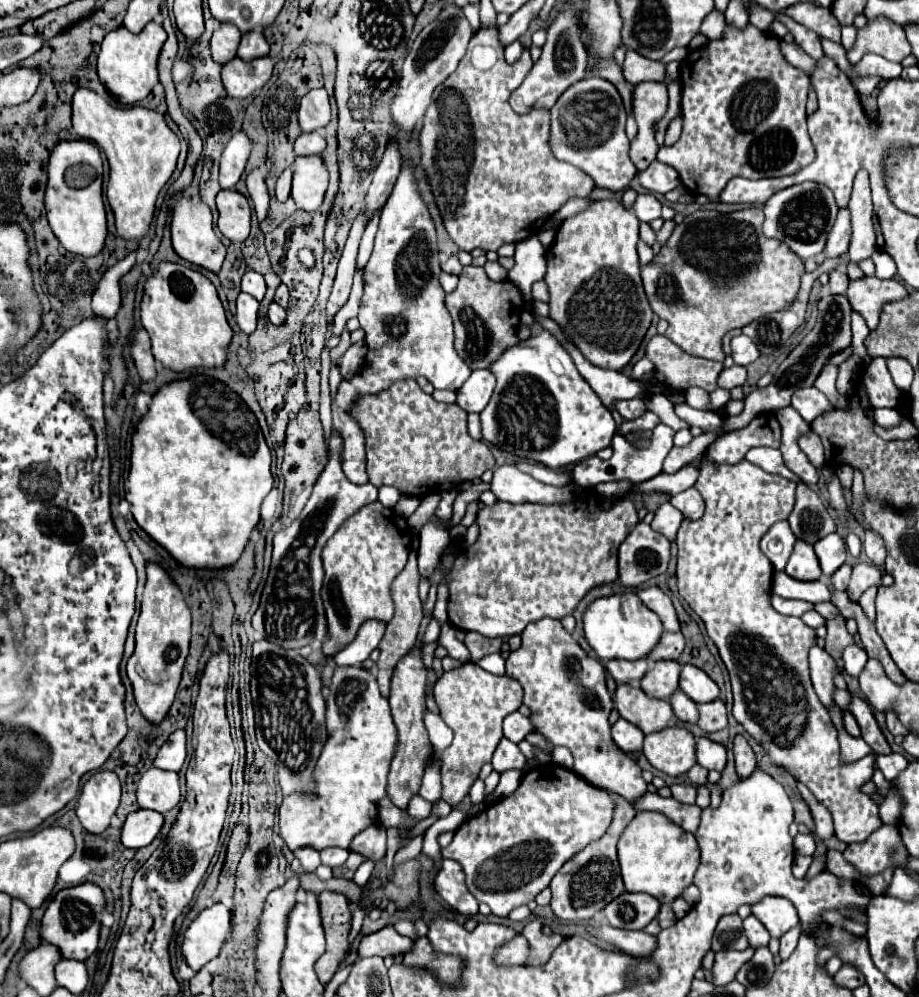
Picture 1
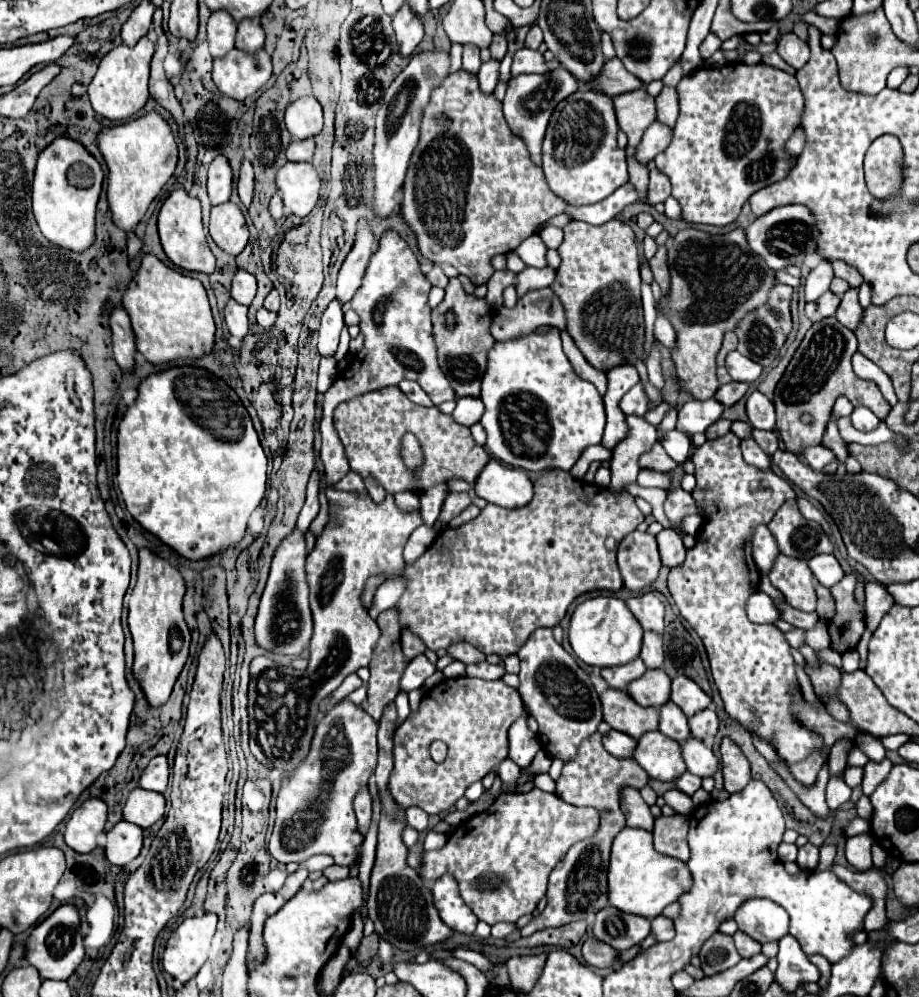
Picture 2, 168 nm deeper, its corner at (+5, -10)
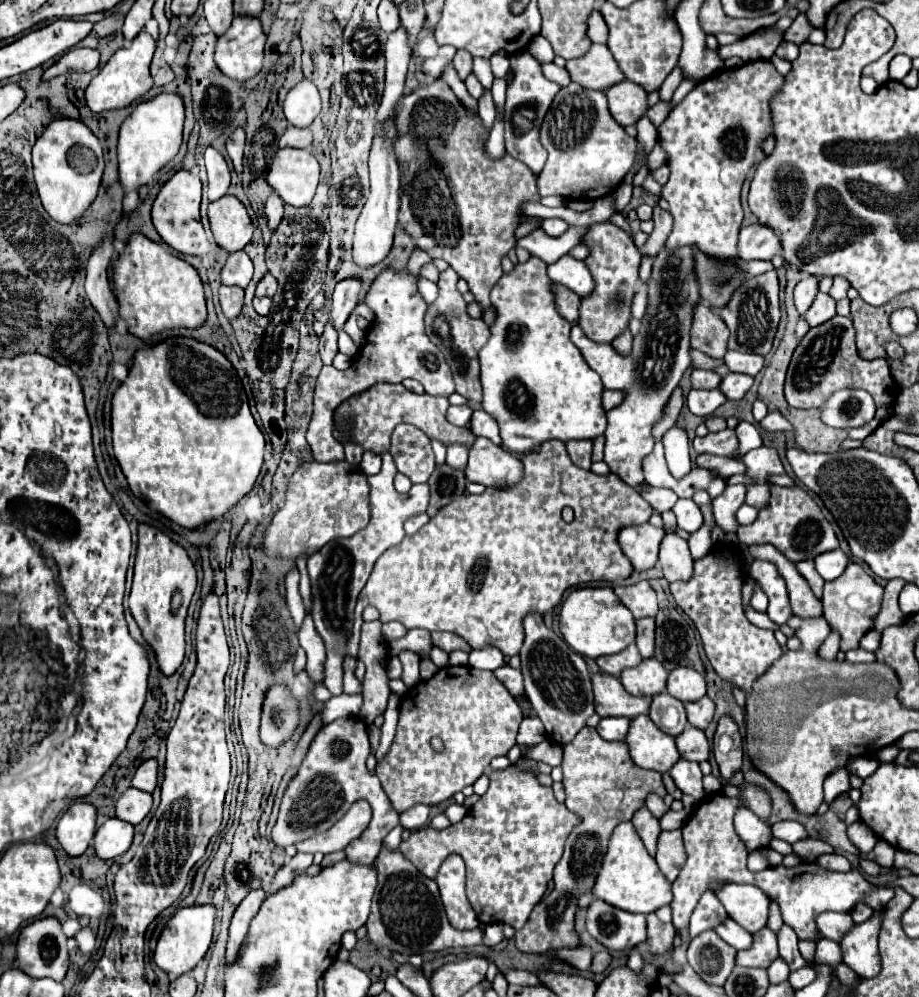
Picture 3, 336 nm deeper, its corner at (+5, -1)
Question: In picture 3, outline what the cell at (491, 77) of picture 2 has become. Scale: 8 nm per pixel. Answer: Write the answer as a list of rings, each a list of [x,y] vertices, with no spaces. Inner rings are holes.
[[[485,88],[483,90],[483,96],[479,98],[479,116],[483,120],[483,124],[487,128],[493,126],[493,120],[495,120],[495,104],[493,104],[493,98],[491,98],[491,90]]]

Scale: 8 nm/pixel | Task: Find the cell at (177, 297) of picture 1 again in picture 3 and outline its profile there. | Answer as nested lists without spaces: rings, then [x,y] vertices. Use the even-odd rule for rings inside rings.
[[[133,234],[129,238],[125,252],[117,256],[113,264],[113,278],[119,316],[127,322],[129,332],[145,342],[165,330],[199,328],[207,320],[205,292],[199,272],[143,234]]]

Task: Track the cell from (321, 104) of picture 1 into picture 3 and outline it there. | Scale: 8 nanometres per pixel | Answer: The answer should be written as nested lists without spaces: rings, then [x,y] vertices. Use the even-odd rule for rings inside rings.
[[[303,80],[295,88],[291,88],[291,92],[285,98],[283,110],[289,124],[297,128],[311,126],[311,122],[317,118],[321,110],[321,98],[315,84],[309,80]]]

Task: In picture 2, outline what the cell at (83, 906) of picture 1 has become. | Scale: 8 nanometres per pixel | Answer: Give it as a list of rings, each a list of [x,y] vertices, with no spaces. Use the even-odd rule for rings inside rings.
[[[61,905],[55,913],[51,913],[43,923],[39,923],[31,931],[27,939],[25,959],[41,973],[41,979],[67,981],[71,973],[77,969],[77,965],[83,961],[85,949],[83,949],[83,937],[79,933],[79,923],[81,923],[79,911],[73,905]]]

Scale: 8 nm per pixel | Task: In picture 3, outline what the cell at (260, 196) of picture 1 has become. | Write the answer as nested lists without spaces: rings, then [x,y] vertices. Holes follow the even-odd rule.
[[[237,128],[227,140],[227,152],[237,174],[243,174],[243,148],[245,148],[245,132]]]

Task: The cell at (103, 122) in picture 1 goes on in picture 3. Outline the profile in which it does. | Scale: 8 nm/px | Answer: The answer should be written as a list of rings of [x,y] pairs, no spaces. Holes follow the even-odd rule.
[[[159,94],[147,102],[141,102],[135,106],[131,116],[125,118],[117,142],[119,182],[125,194],[147,186],[155,178],[155,174],[175,158],[181,146],[183,118],[185,118],[183,100],[175,94]]]

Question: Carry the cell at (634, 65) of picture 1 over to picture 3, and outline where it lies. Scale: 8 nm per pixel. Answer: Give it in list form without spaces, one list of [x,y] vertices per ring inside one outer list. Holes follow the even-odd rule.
[[[593,44],[585,56],[567,60],[565,68],[573,82],[593,90],[605,90],[625,80],[625,74],[617,68],[617,60],[613,60],[605,44]]]

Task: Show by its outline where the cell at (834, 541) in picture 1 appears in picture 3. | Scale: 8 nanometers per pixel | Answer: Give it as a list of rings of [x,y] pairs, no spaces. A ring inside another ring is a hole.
[[[837,548],[833,552],[823,552],[821,556],[817,556],[815,568],[821,574],[821,578],[829,582],[829,580],[835,580],[843,574],[843,570],[847,568],[847,562],[849,562],[849,558]]]

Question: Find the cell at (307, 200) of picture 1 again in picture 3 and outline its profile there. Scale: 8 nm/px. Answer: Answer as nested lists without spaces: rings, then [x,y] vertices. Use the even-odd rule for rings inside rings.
[[[283,148],[271,162],[267,182],[285,204],[309,206],[319,184],[319,162],[309,150]]]

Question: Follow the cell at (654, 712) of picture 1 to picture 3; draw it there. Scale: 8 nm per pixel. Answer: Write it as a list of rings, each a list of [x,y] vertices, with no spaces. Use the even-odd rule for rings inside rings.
[[[609,674],[593,676],[593,692],[595,692],[595,712],[605,716],[625,716],[629,720],[649,714],[649,696],[631,696],[619,678]]]

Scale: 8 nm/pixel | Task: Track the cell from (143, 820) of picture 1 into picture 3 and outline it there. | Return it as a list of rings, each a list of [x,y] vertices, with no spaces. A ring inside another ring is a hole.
[[[109,818],[101,828],[97,828],[95,834],[97,856],[103,860],[113,860],[125,854],[133,844],[133,834],[135,834],[133,824],[119,818]]]

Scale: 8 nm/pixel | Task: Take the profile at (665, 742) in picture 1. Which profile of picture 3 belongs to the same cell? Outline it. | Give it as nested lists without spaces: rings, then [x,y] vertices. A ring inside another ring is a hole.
[[[637,716],[631,720],[627,740],[629,752],[635,764],[641,768],[657,770],[661,774],[669,772],[673,764],[681,758],[675,746],[675,738],[661,732],[649,716]]]

